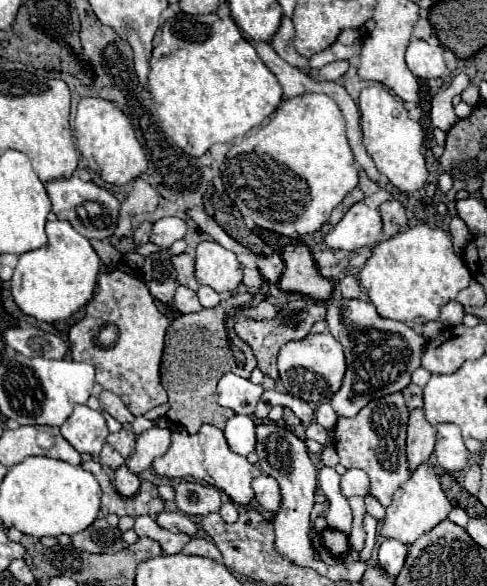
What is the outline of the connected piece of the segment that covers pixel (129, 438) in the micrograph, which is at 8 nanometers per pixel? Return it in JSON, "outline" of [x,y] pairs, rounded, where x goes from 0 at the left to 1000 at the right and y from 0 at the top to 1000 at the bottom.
{"outline":[[[253,730],[248,737],[240,737],[240,741],[224,741],[220,744],[220,754],[261,785],[265,778],[273,778],[273,771],[277,771],[277,741],[269,737],[269,734],[261,734],[261,730]]]}

